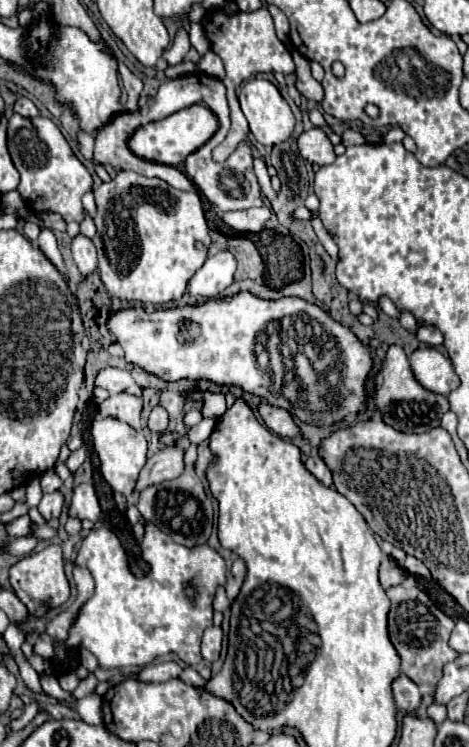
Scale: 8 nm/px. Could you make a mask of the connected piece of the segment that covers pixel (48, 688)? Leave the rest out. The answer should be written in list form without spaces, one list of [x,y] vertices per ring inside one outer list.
[[[46,673],[46,675],[42,675],[40,677],[40,683],[42,683],[42,689],[50,695],[50,697],[54,697],[54,699],[66,699],[66,701],[74,701],[72,697],[70,697],[70,693],[66,693],[60,685],[58,685],[58,681],[56,681],[56,677],[52,675],[52,673]]]

